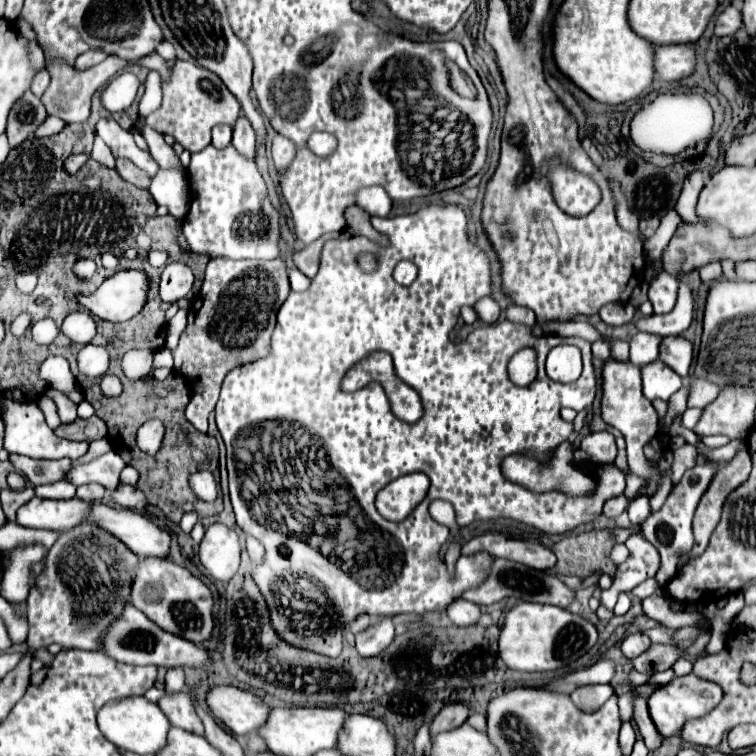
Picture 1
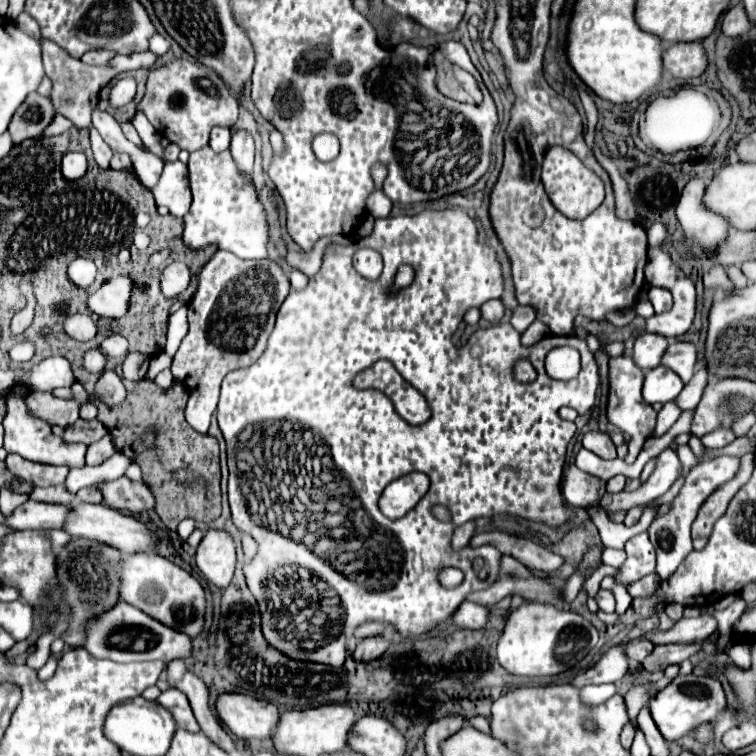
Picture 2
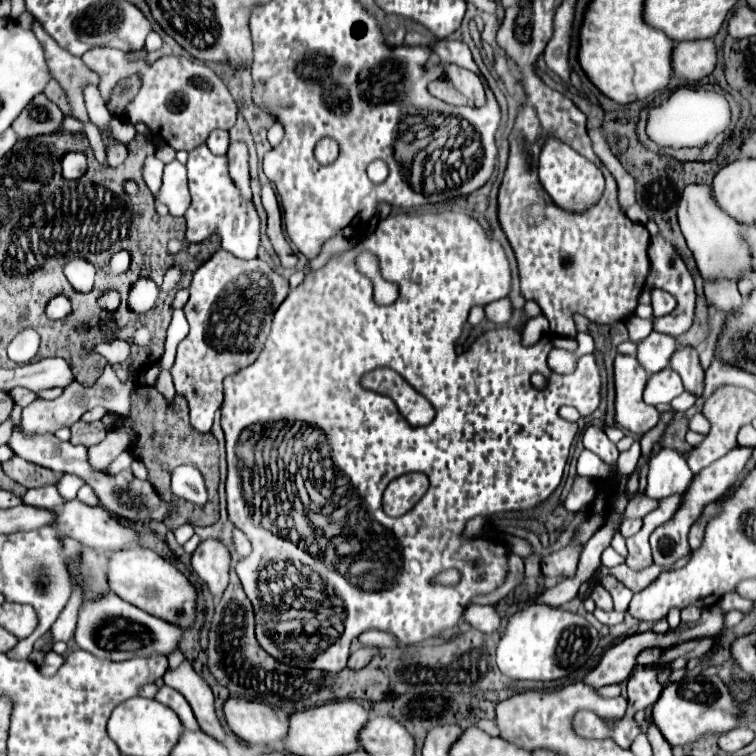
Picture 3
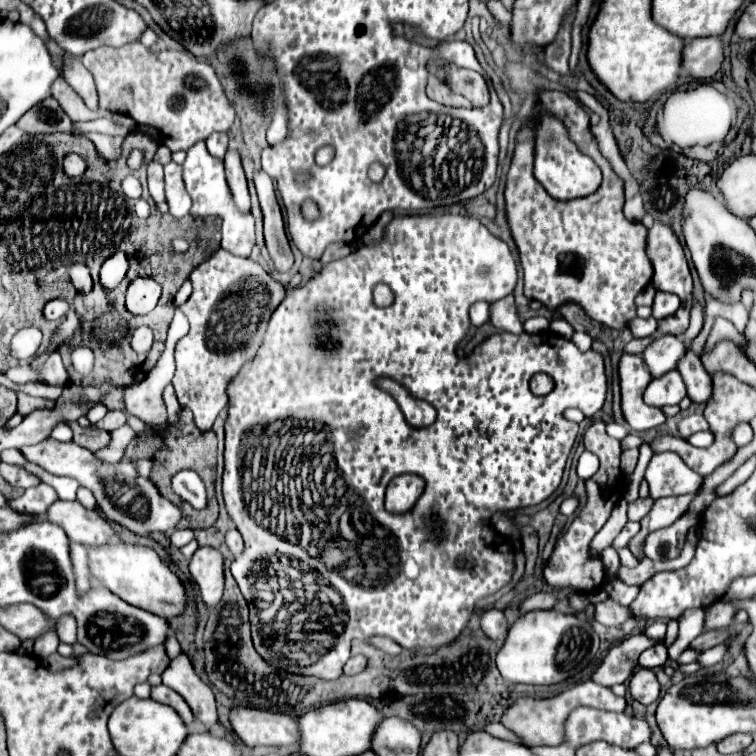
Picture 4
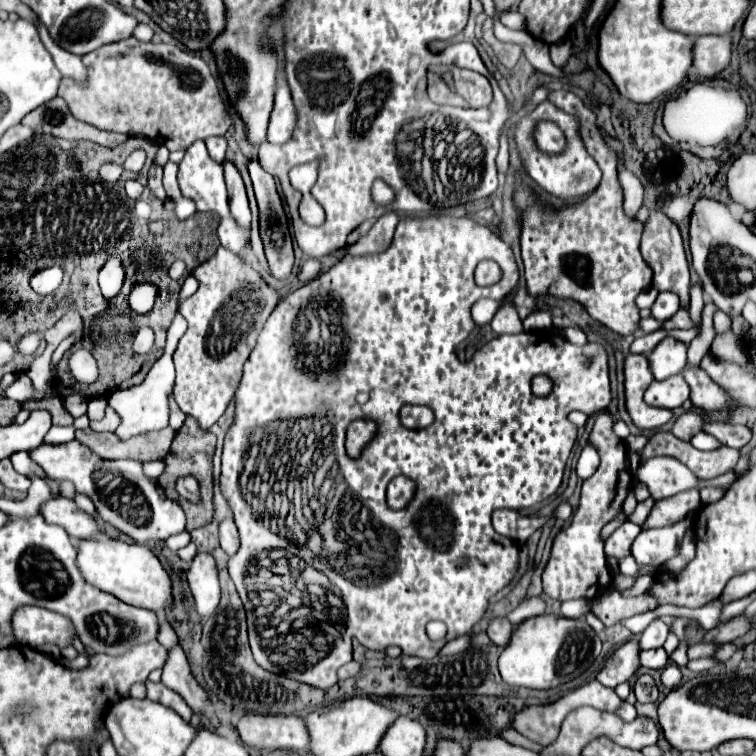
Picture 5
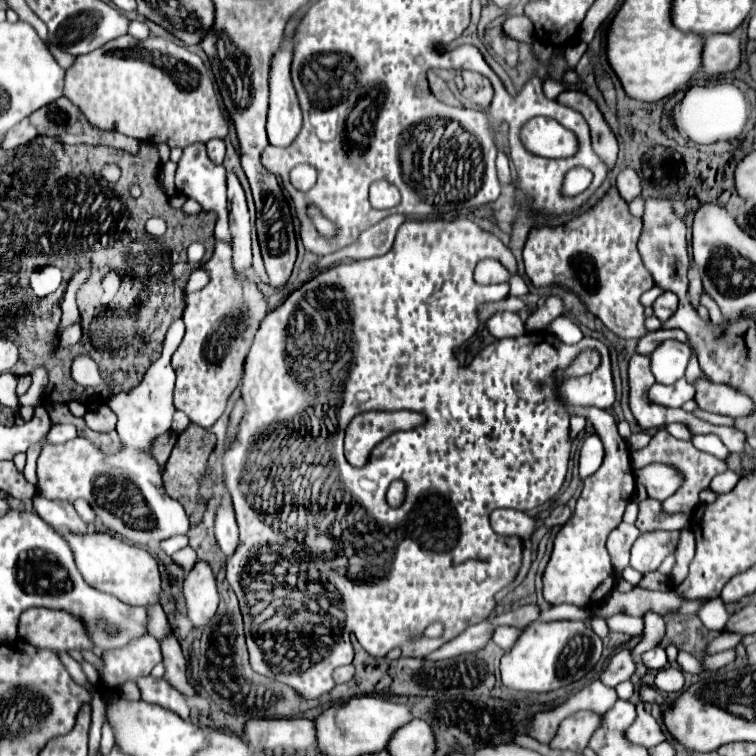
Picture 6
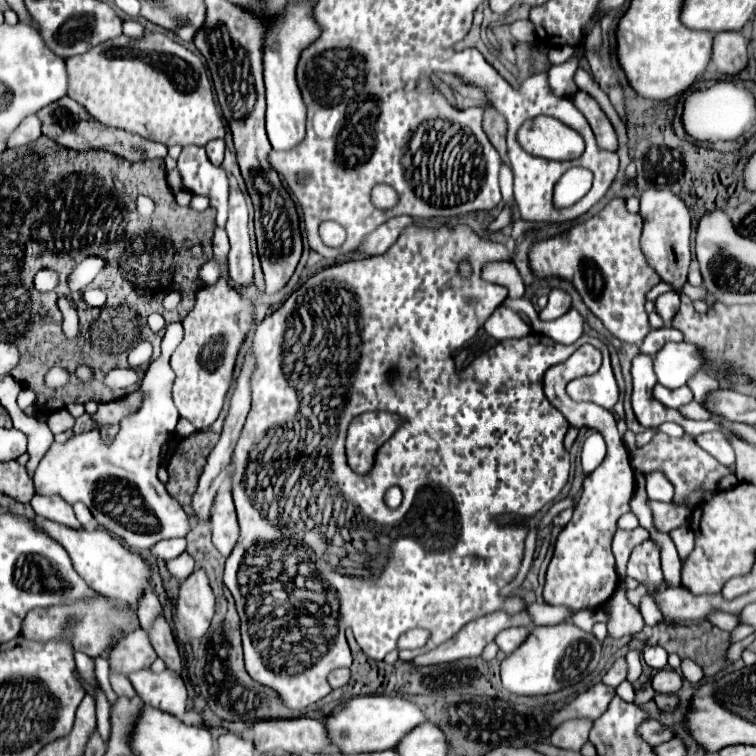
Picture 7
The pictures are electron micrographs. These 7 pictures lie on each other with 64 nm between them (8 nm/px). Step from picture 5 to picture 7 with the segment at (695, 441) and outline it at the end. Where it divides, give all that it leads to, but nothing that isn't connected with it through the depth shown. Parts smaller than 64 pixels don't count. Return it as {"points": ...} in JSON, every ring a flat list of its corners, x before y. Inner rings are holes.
{"points":[[706,432,706,434,700,434,696,438,696,442,698,442,700,448,704,448,708,454,712,454,720,464,724,464,724,466,734,464,734,460,736,460,734,450,732,450,728,438,722,432]]}

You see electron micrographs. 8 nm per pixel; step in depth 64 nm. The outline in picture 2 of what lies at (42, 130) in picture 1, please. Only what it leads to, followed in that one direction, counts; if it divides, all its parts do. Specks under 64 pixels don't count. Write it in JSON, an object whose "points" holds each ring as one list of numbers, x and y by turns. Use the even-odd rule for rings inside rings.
{"points":[[57,114,51,124,43,131,42,136,56,136,69,130,69,128,72,128,73,126,74,125,70,120]]}

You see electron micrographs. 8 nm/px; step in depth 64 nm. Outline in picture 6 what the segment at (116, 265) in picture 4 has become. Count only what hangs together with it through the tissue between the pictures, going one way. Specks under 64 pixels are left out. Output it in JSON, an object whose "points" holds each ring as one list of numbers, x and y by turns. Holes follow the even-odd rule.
{"points":[[110,270,110,272,102,278,102,288,104,288,102,302,108,304,108,302,116,296,116,292,118,292,118,288,120,288,120,274,118,274,116,270]]}

